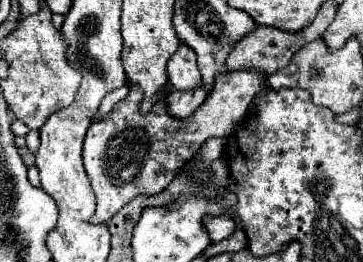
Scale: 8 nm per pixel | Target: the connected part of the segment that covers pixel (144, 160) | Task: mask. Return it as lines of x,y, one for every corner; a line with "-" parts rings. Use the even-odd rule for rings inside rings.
254,72
220,74
216,76
206,100
188,118
176,118
168,112
168,88
162,88
158,92
158,102
150,108
150,112
142,114
142,90
132,86
126,100
118,102
106,118
90,124
86,132
84,166
92,180
92,190
98,198
96,212
90,222
108,222
118,212
118,208
122,208
134,196
152,196
162,192
172,182
170,172
176,172
178,164
188,160
198,150
202,140
208,140
210,136
228,138
240,126
240,122
246,118
254,94
264,84
266,78
254,76

